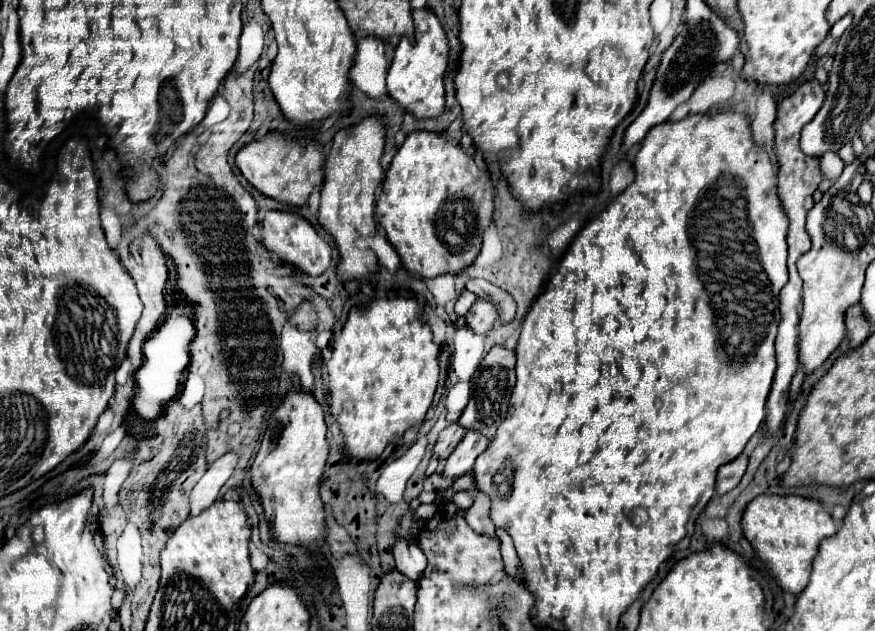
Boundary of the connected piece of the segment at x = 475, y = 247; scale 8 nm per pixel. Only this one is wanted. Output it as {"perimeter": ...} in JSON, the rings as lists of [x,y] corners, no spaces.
{"perimeter":[[[419,132],[409,134],[403,146],[393,156],[393,162],[385,174],[381,194],[377,198],[377,224],[383,226],[385,238],[397,250],[401,264],[407,272],[415,272],[421,278],[435,278],[447,272],[461,272],[471,266],[481,250],[483,230],[491,224],[495,210],[495,186],[487,172],[479,170],[467,152],[443,138],[443,134]]]}

